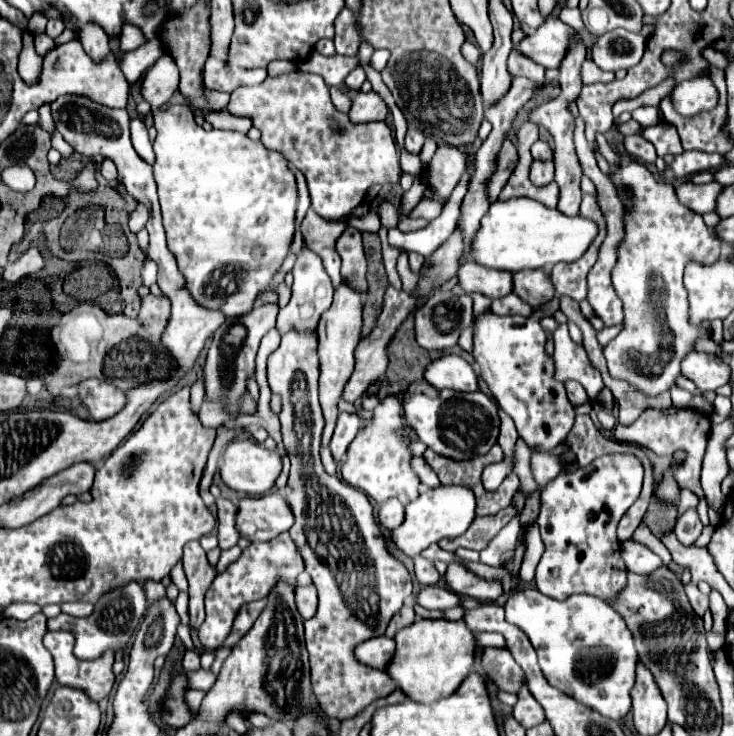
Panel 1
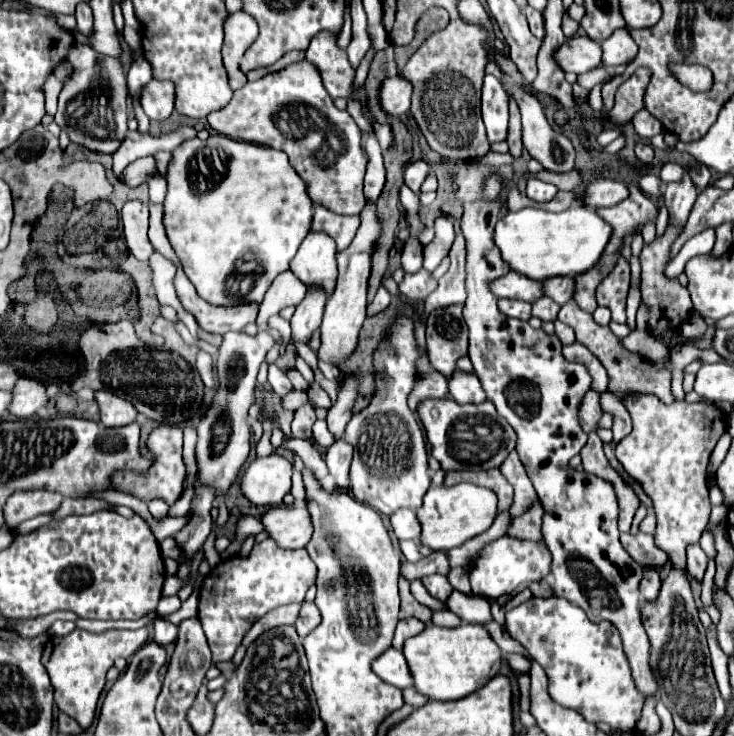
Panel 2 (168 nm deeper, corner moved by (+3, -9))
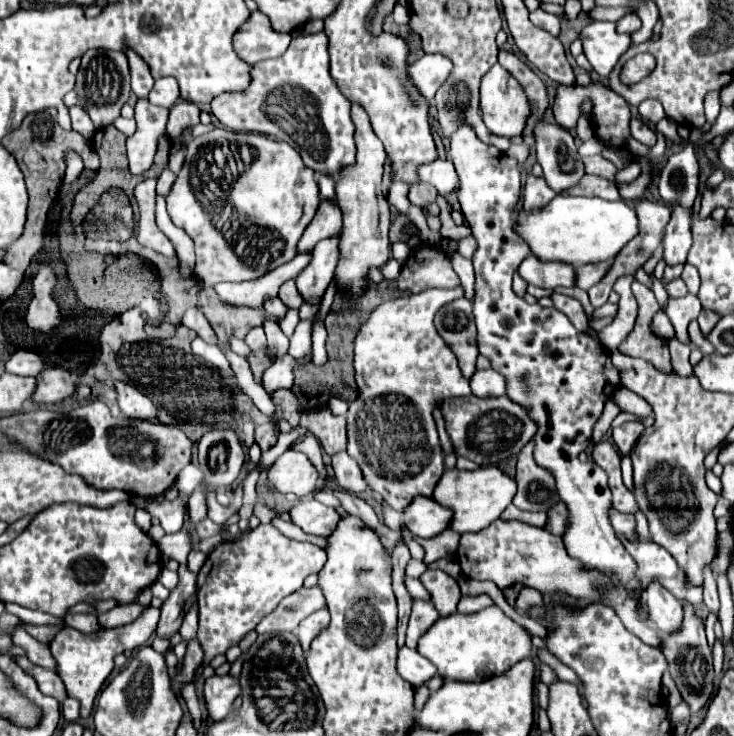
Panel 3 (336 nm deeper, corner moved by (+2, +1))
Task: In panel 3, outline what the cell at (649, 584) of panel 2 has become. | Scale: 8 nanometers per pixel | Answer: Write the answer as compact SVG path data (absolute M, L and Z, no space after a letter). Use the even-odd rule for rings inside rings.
M650 584L650 588L644 592L644 602L650 620L662 636L670 636L682 628L684 608L670 592L666 592L666 588L660 584Z

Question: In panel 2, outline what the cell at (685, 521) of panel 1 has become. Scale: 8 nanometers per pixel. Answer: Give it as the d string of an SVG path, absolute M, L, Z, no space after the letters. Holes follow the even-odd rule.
M699 544L687 546L687 572L693 578L703 578L705 568L707 568L707 556L701 550L701 546Z

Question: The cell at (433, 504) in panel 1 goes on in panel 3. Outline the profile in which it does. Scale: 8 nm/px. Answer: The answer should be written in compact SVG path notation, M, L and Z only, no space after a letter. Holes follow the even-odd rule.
M482 466L474 472L446 470L442 480L438 482L438 488L434 490L434 500L438 500L438 504L454 508L454 520L450 528L462 534L462 532L480 532L494 520L498 520L500 514L506 510L506 506L512 504L514 494L516 494L516 480L510 474L502 472L498 466Z

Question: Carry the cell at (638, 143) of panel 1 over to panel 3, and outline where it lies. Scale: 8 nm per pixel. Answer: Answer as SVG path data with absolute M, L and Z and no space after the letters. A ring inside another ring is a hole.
M632 118L632 120L630 120L630 134L632 134L638 142L642 142L642 144L646 144L646 146L654 146L654 144L656 144L654 128L652 128L648 122L644 122L642 118Z

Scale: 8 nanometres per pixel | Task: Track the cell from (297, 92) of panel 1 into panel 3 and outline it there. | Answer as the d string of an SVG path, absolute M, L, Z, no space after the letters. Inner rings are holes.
M326 32L302 34L290 42L284 56L254 64L250 88L214 98L212 114L234 132L256 132L288 142L316 172L336 176L356 156L350 102L330 76Z

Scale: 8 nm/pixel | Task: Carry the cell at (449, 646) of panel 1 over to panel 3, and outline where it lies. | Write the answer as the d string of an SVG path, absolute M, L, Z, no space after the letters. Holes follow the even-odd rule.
M496 604L476 614L454 612L452 616L440 618L418 642L418 652L438 668L442 678L462 682L482 682L500 676L516 662L530 658L532 648L532 634L508 618Z

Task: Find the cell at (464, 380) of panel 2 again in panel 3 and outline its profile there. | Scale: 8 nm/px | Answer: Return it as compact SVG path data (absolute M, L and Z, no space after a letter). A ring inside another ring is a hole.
M492 368L490 370L478 370L470 378L470 386L478 398L492 398L492 396L504 396L506 394L506 378Z

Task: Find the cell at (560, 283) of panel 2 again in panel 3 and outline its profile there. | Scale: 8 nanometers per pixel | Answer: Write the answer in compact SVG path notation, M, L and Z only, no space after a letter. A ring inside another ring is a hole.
M608 260L608 262L598 262L598 264L586 264L586 266L580 266L578 268L578 288L582 288L582 290L588 290L588 288L592 288L594 284L598 284L604 276L606 276L606 272L610 270L610 266L612 266L612 262Z

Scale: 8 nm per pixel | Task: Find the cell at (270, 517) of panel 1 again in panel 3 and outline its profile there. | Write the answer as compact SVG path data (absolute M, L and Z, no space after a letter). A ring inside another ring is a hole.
M312 496L302 498L290 510L290 514L292 514L294 524L298 524L304 532L316 534L316 536L330 536L342 518L334 508L320 504Z

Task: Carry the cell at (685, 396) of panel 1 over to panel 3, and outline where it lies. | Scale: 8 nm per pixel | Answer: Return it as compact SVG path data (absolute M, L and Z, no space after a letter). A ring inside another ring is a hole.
M686 294L684 298L670 298L668 300L666 316L670 318L670 322L674 326L674 332L682 342L690 344L686 328L688 328L690 321L697 319L701 310L700 300L692 294Z

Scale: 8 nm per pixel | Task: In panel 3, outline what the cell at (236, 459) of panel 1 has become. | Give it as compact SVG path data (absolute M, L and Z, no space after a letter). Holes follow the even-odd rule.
M286 450L268 470L270 484L282 492L282 494L296 494L296 496L308 496L314 490L320 488L322 476L314 468L314 464L308 460L306 454L296 450Z

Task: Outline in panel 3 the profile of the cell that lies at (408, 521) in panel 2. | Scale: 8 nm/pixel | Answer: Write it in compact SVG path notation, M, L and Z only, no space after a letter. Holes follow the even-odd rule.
M416 496L404 514L404 522L410 528L410 532L422 538L438 536L450 526L452 518L452 508L446 508L428 496Z

